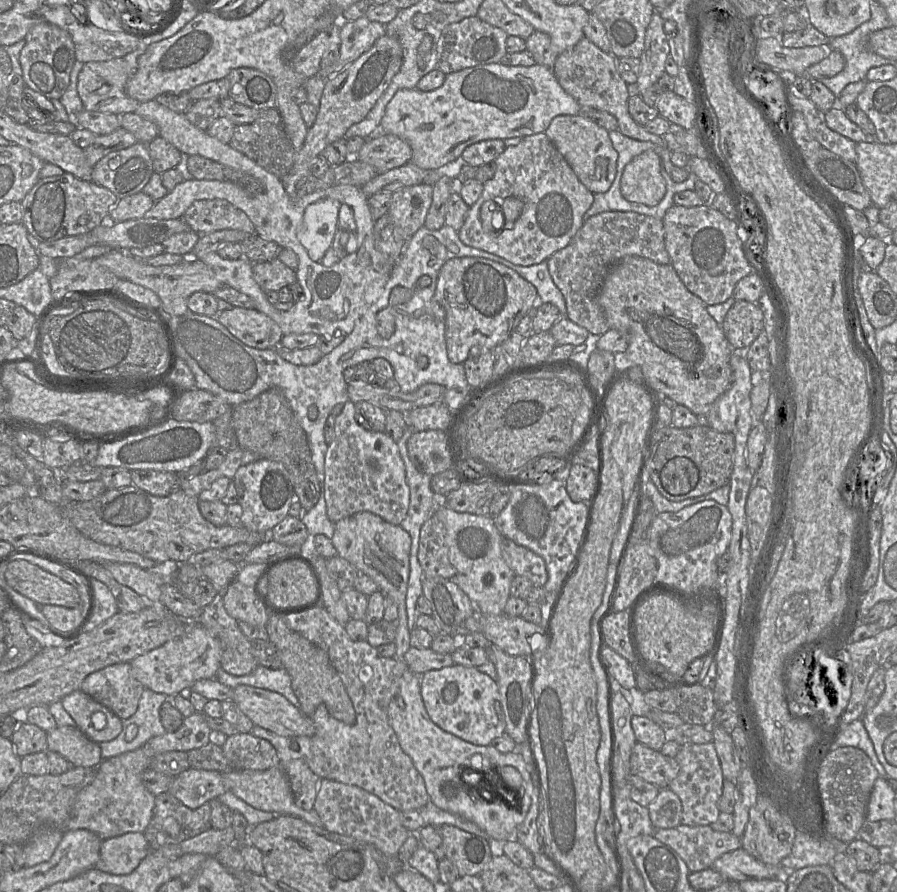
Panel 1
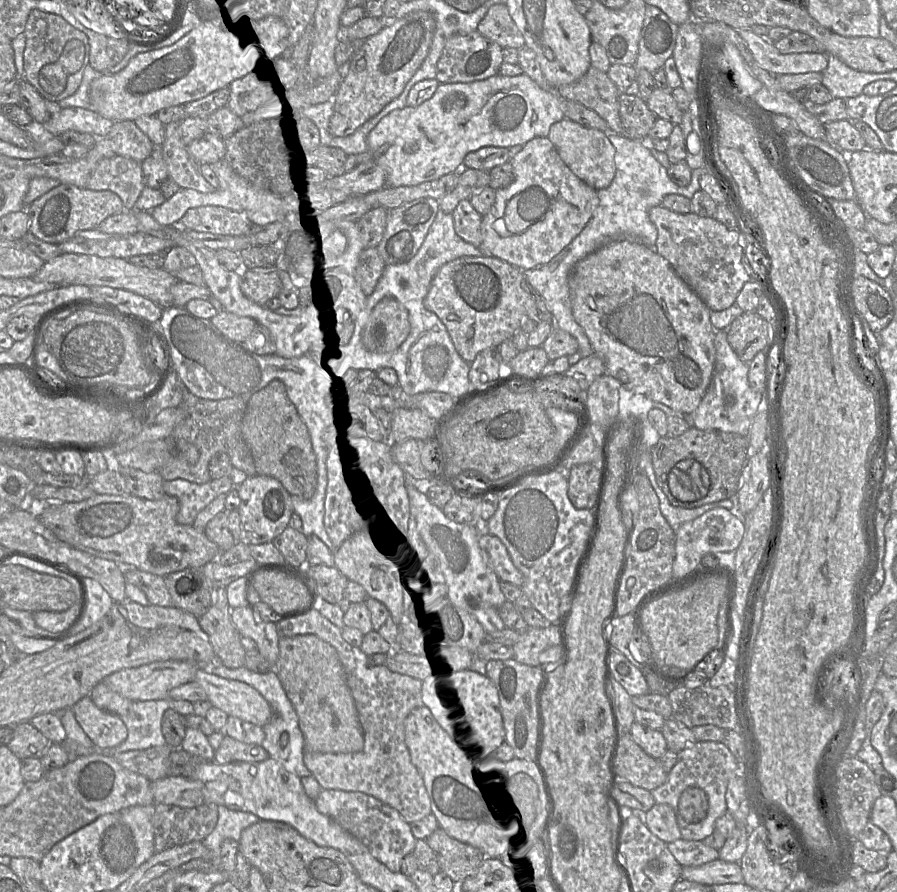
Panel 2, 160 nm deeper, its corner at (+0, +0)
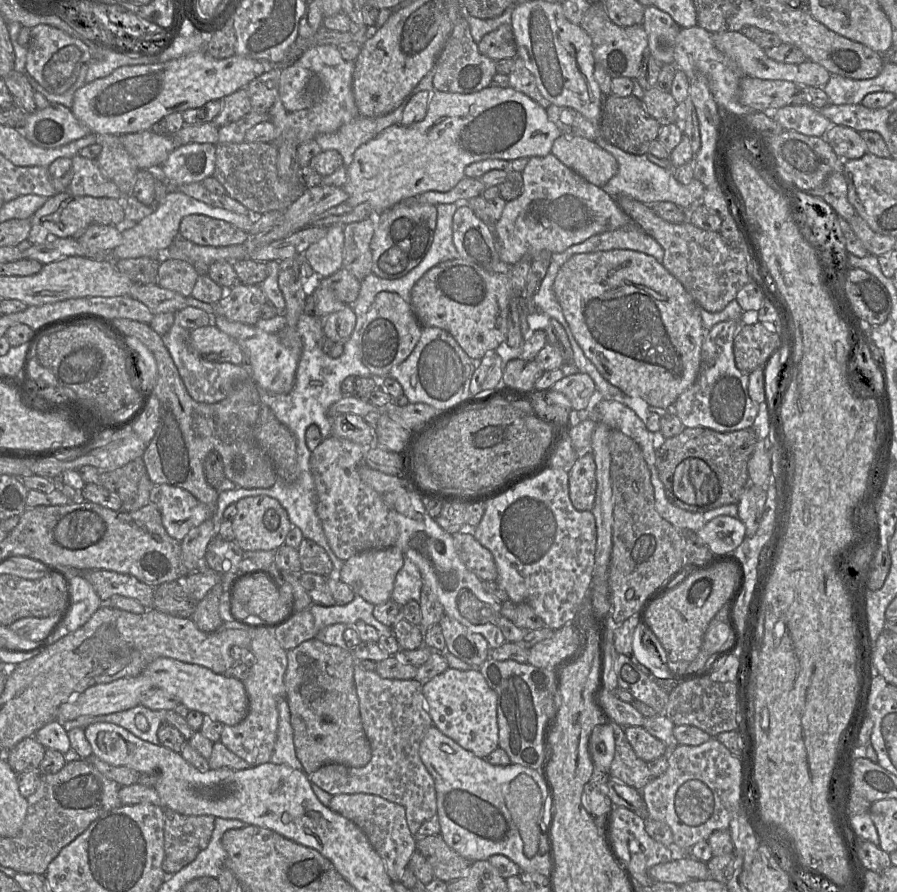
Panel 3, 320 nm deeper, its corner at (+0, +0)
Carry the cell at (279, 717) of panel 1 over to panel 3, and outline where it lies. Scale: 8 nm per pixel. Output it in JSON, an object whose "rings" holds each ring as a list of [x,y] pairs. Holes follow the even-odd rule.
{"rings":[[[160,657],[153,660],[146,666],[141,673],[150,679],[154,689],[164,689],[168,693],[175,695],[181,704],[188,710],[196,710],[211,720],[222,723],[223,725],[236,725],[240,723],[247,715],[249,708],[248,695],[242,681],[230,676],[229,674],[216,674],[210,669],[196,665],[188,664],[172,658]]]}

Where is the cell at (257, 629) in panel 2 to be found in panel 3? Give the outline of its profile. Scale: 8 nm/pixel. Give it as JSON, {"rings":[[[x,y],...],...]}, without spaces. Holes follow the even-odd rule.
{"rings":[[[250,628],[250,637],[249,648],[255,656],[255,663],[243,681],[249,700],[248,712],[240,723],[223,726],[220,742],[251,766],[257,766],[270,762],[274,750],[279,719],[278,702],[285,698],[284,675],[288,662],[287,651],[277,641],[274,629]]]}

